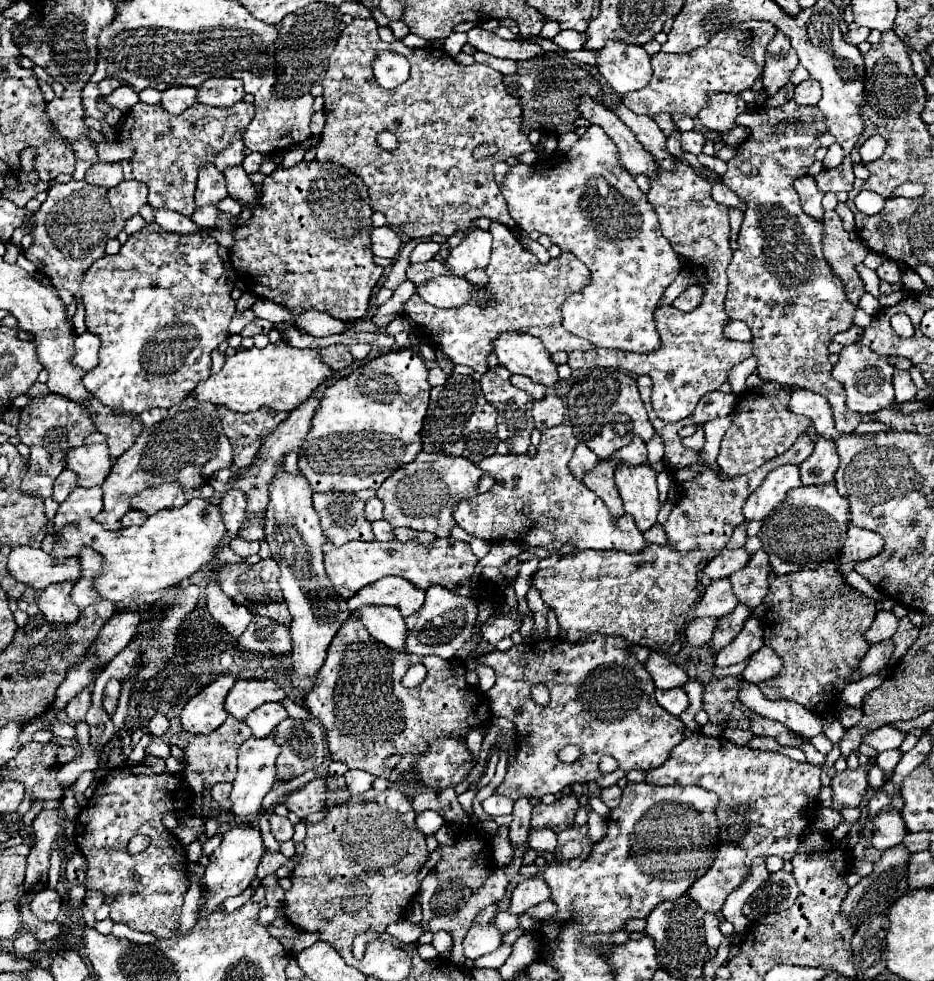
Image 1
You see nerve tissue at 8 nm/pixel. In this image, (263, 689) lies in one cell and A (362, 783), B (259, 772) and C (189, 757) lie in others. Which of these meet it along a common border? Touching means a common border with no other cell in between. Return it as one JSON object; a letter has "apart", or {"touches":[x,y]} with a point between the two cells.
{"A":"apart","B":"apart","C":{"touches":[236,717]}}

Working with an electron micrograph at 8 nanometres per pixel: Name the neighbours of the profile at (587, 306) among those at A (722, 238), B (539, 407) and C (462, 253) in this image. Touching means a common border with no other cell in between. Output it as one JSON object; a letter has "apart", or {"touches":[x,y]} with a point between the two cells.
{"A":{"touches":[639,352]},"B":"apart","C":"apart"}

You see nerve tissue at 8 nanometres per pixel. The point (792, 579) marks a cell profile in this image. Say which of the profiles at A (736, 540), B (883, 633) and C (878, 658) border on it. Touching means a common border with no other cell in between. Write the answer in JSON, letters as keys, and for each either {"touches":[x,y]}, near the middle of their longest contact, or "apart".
{"A":"apart","B":{"touches":[867,630]},"C":{"touches":[861,660]}}

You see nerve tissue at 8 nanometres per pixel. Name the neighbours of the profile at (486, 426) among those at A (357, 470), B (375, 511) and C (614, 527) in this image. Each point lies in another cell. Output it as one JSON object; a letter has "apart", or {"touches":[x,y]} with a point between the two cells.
{"A":{"touches":[423,419]},"B":"apart","C":{"touches":[486,457]}}

